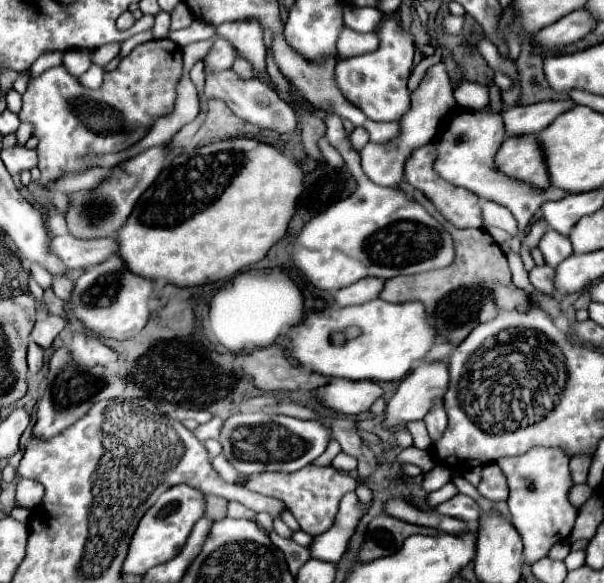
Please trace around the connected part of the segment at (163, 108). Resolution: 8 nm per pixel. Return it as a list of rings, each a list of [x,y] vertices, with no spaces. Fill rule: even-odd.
[[[152,39],[148,43],[138,45],[128,57],[120,61],[120,65],[104,75],[104,83],[100,89],[92,91],[86,89],[78,83],[76,77],[72,77],[62,65],[48,69],[36,79],[30,79],[26,93],[22,95],[22,111],[20,111],[20,121],[34,123],[34,135],[40,139],[38,143],[38,169],[42,173],[40,185],[48,187],[52,181],[56,181],[64,173],[82,173],[94,167],[94,163],[86,161],[86,157],[94,155],[104,155],[104,153],[114,153],[122,151],[134,143],[138,143],[152,127],[152,121],[156,117],[164,117],[172,113],[174,103],[176,103],[176,85],[182,79],[182,53],[178,59],[178,45],[168,39]]]

